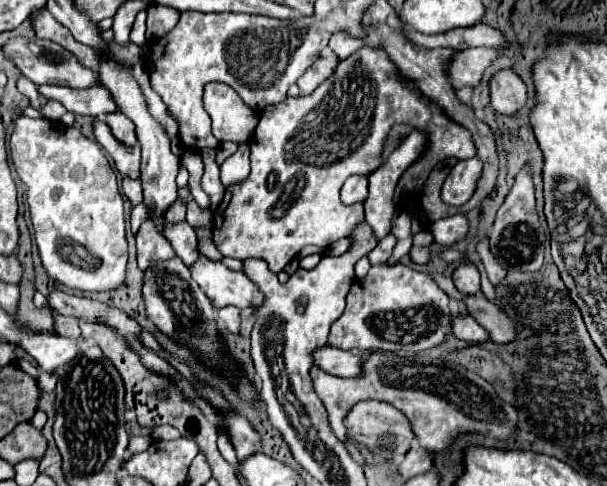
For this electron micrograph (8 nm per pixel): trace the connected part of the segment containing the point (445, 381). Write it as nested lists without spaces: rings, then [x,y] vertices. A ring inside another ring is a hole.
[[[371,353],[363,365],[363,377],[359,379],[339,379],[335,375],[325,373],[319,367],[313,367],[311,377],[315,381],[315,391],[319,393],[329,413],[331,429],[347,447],[353,459],[361,465],[364,465],[364,458],[348,441],[346,427],[343,425],[347,411],[359,401],[377,399],[395,405],[399,411],[407,413],[419,445],[439,453],[447,451],[459,435],[467,433],[489,435],[493,439],[507,441],[519,423],[517,409],[505,403],[495,393],[495,387],[489,381],[485,381],[469,369],[463,369],[451,361],[431,355]]]

